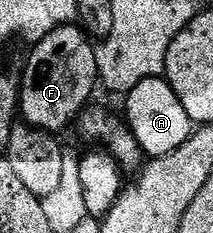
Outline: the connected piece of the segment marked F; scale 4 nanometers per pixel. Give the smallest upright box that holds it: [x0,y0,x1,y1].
[18,25,99,133]

